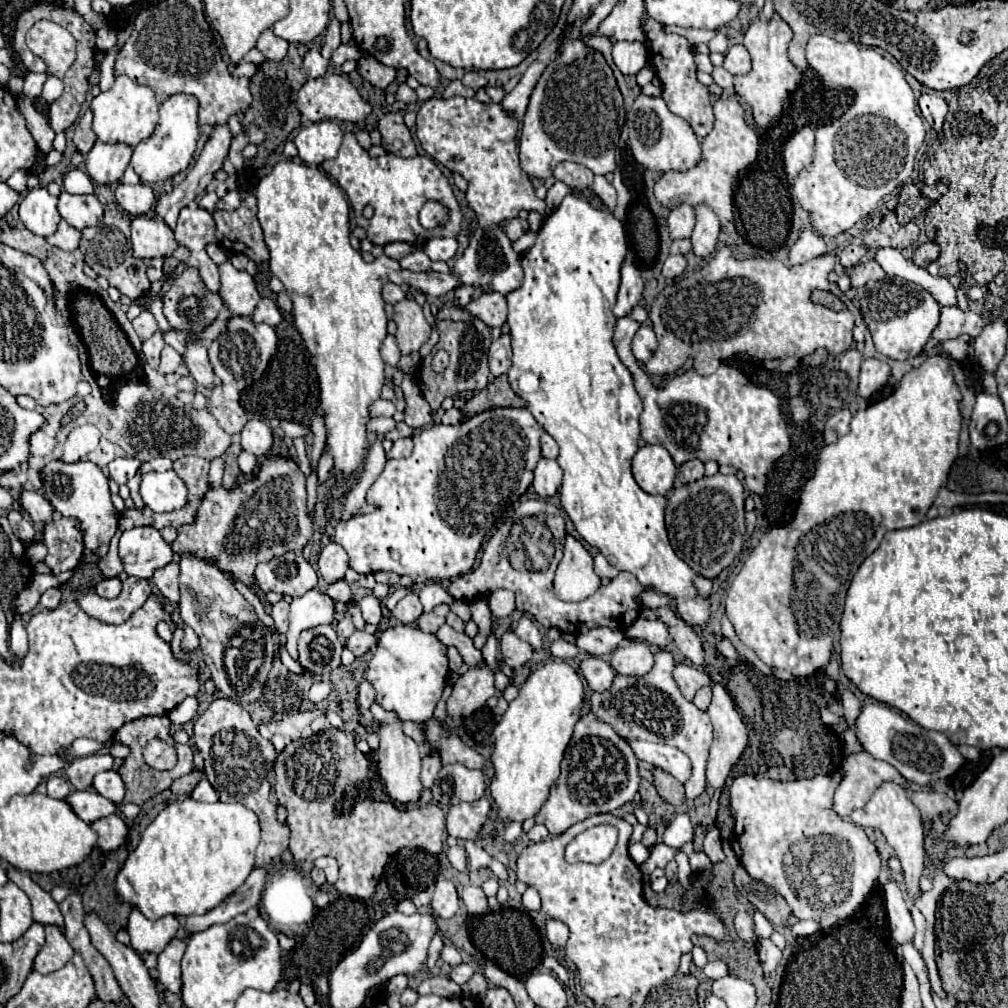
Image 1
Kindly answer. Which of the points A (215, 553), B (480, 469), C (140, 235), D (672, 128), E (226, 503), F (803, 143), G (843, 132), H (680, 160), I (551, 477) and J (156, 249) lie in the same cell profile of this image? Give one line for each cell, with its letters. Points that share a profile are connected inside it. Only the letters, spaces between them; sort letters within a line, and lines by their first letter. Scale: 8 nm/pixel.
A E
B
C J
D H
F
G
I

